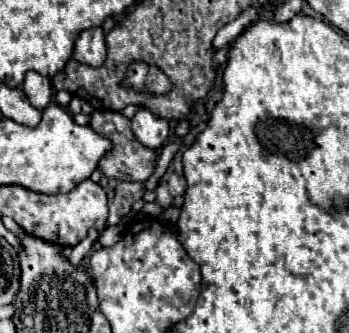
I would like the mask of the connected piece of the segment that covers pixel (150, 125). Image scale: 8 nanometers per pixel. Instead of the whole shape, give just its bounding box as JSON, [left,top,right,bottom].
[132,107,170,149]

